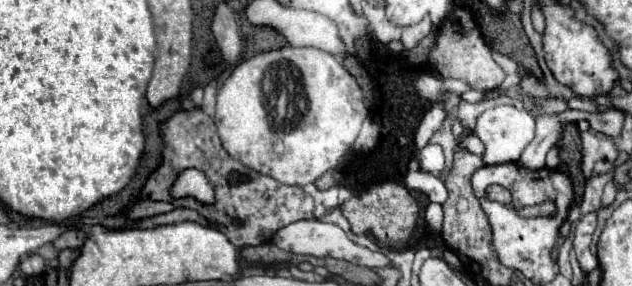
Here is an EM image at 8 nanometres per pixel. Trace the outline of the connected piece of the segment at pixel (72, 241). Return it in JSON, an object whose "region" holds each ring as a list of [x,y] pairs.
{"region":[[[67,229],[67,231],[61,233],[61,237],[57,237],[57,239],[53,241],[53,247],[55,247],[55,249],[67,249],[67,247],[77,249],[77,247],[83,243],[83,239],[85,239],[85,233]]]}

